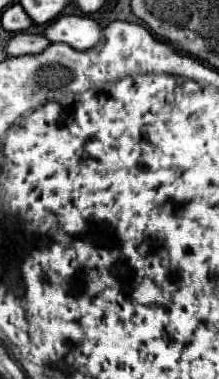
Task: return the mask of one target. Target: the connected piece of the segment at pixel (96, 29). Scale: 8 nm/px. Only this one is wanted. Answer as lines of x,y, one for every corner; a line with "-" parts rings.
60,16
44,30
44,36
50,42
64,42
74,50
88,50
102,38
102,28
96,20
88,16

